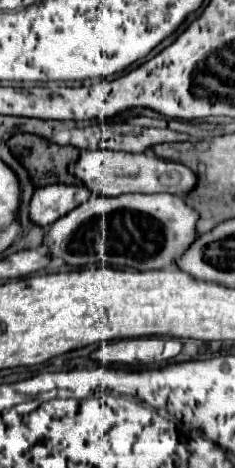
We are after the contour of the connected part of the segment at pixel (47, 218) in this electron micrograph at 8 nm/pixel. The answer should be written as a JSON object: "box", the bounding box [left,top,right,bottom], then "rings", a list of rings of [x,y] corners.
{"box":[28,185,90,227],"rings":[[[48,185],[36,189],[28,205],[28,217],[40,227],[52,225],[56,219],[64,217],[68,211],[78,207],[90,197],[90,193],[76,185]]]}

